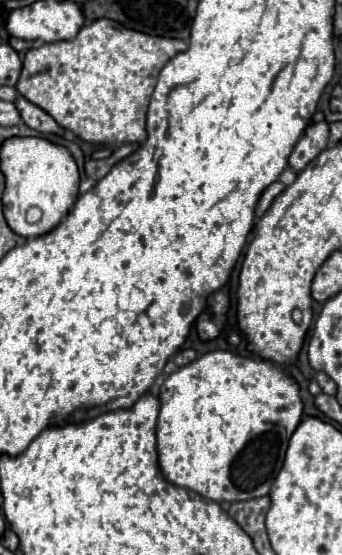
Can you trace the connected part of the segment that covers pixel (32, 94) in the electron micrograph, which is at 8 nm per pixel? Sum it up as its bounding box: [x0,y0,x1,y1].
[19,18,187,146]

